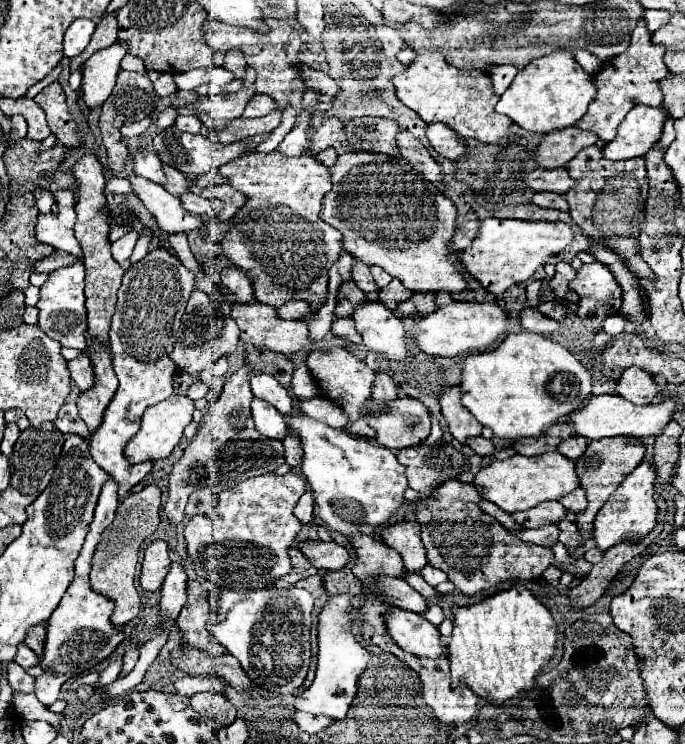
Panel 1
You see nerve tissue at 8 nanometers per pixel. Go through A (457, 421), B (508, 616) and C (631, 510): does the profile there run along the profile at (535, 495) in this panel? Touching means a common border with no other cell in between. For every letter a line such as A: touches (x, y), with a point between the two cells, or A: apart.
A: apart
B: apart
C: apart

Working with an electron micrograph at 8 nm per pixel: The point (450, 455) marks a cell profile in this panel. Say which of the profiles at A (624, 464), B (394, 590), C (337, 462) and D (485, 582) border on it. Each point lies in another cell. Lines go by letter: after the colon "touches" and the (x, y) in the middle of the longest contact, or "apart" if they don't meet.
A: apart
B: apart
C: touches (405, 467)
D: touches (438, 486)

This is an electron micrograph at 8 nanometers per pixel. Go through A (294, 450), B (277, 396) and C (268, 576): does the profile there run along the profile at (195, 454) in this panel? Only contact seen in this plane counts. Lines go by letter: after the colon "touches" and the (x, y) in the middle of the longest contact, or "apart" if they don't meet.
A: touches (284, 451)
B: touches (250, 385)
C: touches (247, 478)

